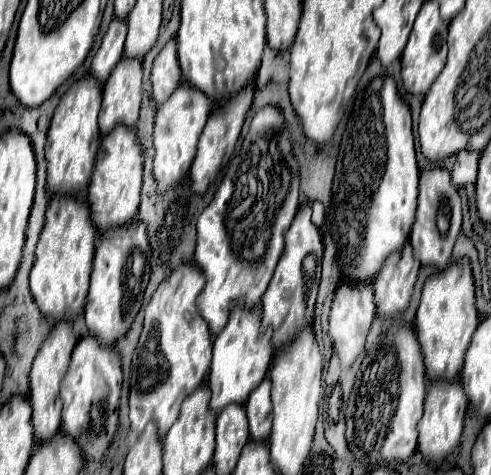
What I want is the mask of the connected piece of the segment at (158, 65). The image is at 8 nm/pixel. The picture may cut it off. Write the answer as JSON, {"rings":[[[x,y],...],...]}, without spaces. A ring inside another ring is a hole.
{"rings":[[[170,39],[162,47],[158,57],[154,59],[150,81],[152,81],[152,97],[154,97],[156,105],[166,101],[170,97],[170,93],[174,93],[174,89],[178,87],[180,67],[178,67],[178,59],[176,59],[176,41],[174,39]]]}

